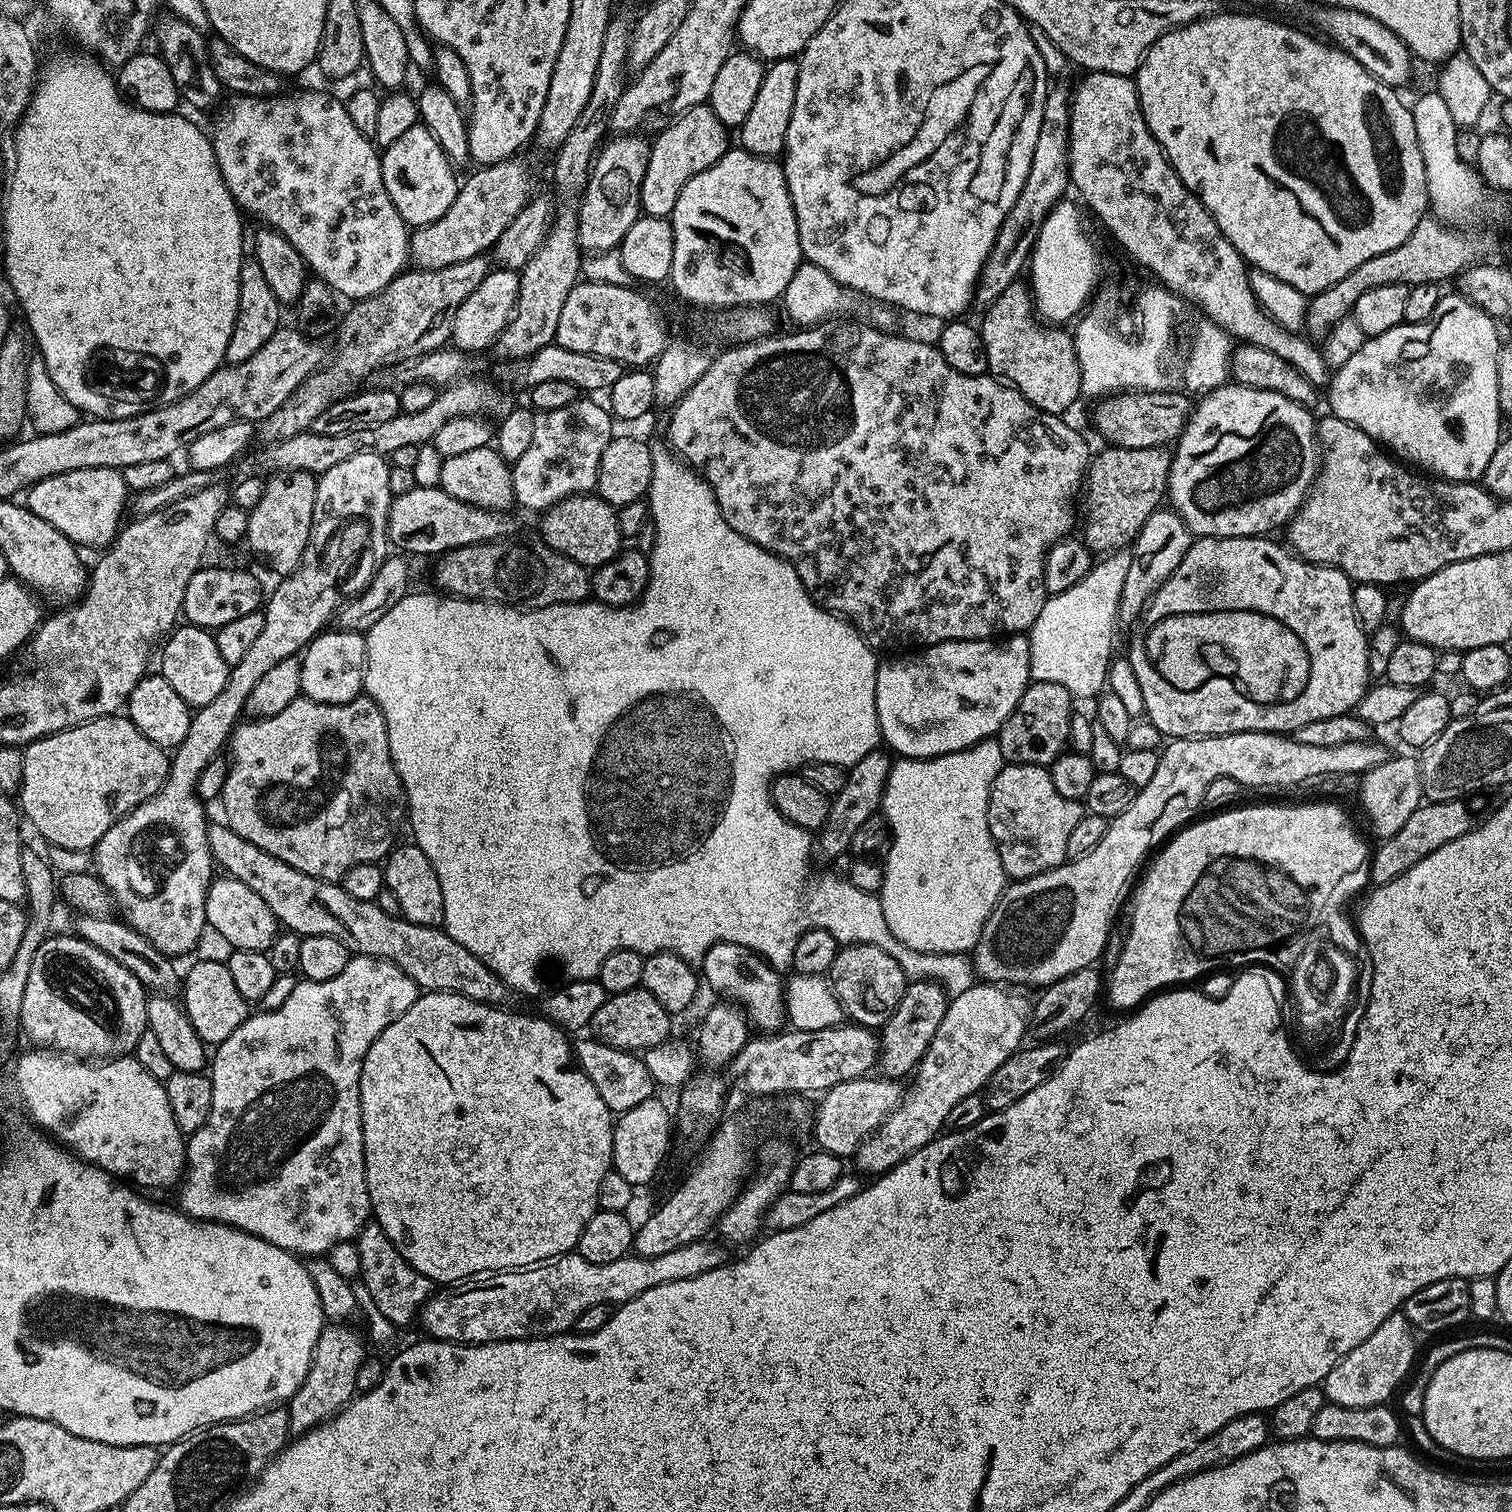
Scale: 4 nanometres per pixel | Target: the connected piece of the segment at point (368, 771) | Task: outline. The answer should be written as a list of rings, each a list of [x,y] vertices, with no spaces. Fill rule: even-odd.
[[[302,694],[297,700],[290,702],[290,706],[286,706],[286,710],[281,710],[278,714],[248,718],[237,723],[236,727],[232,729],[230,748],[231,746],[232,760],[230,759],[228,764],[228,773],[224,779],[222,793],[225,816],[223,819],[229,828],[234,829],[242,838],[246,838],[246,842],[254,842],[254,846],[266,850],[266,854],[274,854],[274,858],[294,866],[294,870],[302,870],[306,874],[316,876],[319,880],[333,882],[343,881],[346,870],[350,870],[354,866],[383,861],[392,851],[394,847],[392,839],[395,838],[400,823],[403,820],[405,823],[406,820],[406,797],[390,754],[386,718],[380,707],[367,694],[361,694],[345,704],[316,702],[311,700],[309,696]]]

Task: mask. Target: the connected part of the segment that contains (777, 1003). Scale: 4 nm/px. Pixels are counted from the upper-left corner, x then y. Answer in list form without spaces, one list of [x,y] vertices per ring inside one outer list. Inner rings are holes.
[[[734,944],[710,946],[710,950],[706,950],[706,954],[698,962],[703,983],[720,992],[716,994],[721,997],[734,997],[735,1003],[744,1009],[749,1025],[753,1029],[760,1028],[756,1030],[764,1034],[775,1034],[786,1024],[785,989],[782,987],[781,977],[772,974],[769,980],[764,980],[770,975],[769,969],[764,966],[760,966],[761,968],[753,976],[748,976],[748,964],[744,961],[744,956],[745,953],[738,950]]]

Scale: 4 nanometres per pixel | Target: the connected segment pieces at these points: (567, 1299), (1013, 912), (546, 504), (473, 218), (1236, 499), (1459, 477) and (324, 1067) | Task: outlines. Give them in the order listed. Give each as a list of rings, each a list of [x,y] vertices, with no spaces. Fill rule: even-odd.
[[[715,1239],[695,1240],[678,1250],[654,1258],[629,1254],[618,1262],[595,1264],[579,1254],[565,1254],[539,1266],[506,1272],[479,1272],[431,1296],[418,1317],[433,1340],[462,1344],[489,1344],[495,1340],[526,1340],[567,1333],[582,1314],[595,1304],[619,1306],[654,1286],[698,1278],[729,1259],[729,1249]]]
[[[1235,732],[1221,736],[1176,738],[1165,744],[1168,745],[1160,752],[1154,778],[1150,778],[1150,782],[1137,791],[1134,802],[1130,802],[1122,814],[1109,819],[1102,842],[1098,842],[1090,854],[1081,860],[1068,860],[1042,874],[1009,883],[1005,887],[990,918],[982,926],[976,947],[970,953],[972,966],[981,981],[1040,990],[1055,980],[1066,978],[1066,974],[1074,974],[1074,970],[1093,967],[1103,957],[1108,931],[1125,895],[1124,887],[1131,882],[1136,871],[1141,871],[1140,863],[1144,855],[1151,848],[1159,849],[1173,833],[1185,827],[1197,815],[1196,811],[1201,811],[1206,786],[1210,786],[1210,782],[1218,778],[1234,778],[1245,789],[1287,790],[1314,774],[1363,774],[1390,759],[1387,746],[1379,744],[1375,738],[1346,742],[1342,746],[1306,746],[1306,742],[1298,742],[1291,735],[1278,732]]]
[[[578,398],[570,406],[562,406],[562,410],[535,413],[530,446],[511,465],[517,505],[533,508],[540,514],[566,498],[595,489],[602,450],[614,439],[614,417],[603,403],[595,404],[592,400],[595,399]]]
[[[520,158],[486,164],[460,184],[460,193],[454,198],[450,210],[429,224],[419,225],[411,233],[408,254],[416,268],[441,268],[454,262],[466,262],[475,256],[483,256],[502,238],[502,230],[518,218],[533,195],[532,176]]]
[[[1229,382],[1222,388],[1213,388],[1211,392],[1203,393],[1194,408],[1194,415],[1184,430],[1184,435],[1176,441],[1168,479],[1167,503],[1186,522],[1193,537],[1201,536],[1259,536],[1272,534],[1275,528],[1283,529],[1288,521],[1296,515],[1297,510],[1304,505],[1304,499],[1312,491],[1318,475],[1318,465],[1322,460],[1322,452],[1318,447],[1318,420],[1311,411],[1303,408],[1298,402],[1286,398],[1274,390],[1254,390],[1250,386],[1242,386]]]
[[[1459,294],[1444,295],[1438,302],[1438,312],[1427,324],[1403,323],[1394,326],[1394,330],[1386,330],[1386,334],[1367,337],[1362,350],[1358,350],[1358,354],[1353,354],[1342,367],[1335,369],[1332,383],[1328,388],[1330,390],[1328,404],[1332,407],[1329,408],[1331,415],[1358,426],[1358,430],[1362,430],[1371,440],[1383,446],[1389,453],[1395,454],[1397,457],[1402,456],[1400,458],[1409,465],[1417,464],[1417,466],[1412,466],[1433,477],[1454,482],[1479,481],[1483,477],[1486,466],[1490,466],[1490,458],[1494,458],[1494,450],[1500,445],[1502,439],[1502,431],[1500,432],[1502,415],[1498,404],[1498,362],[1502,339],[1500,340],[1500,332],[1496,327],[1498,324],[1494,317],[1466,297]]]
[[[353,955],[346,962],[342,974],[334,978],[326,978],[326,982],[301,979],[294,986],[290,998],[282,1002],[282,1006],[257,1011],[257,1016],[256,1013],[249,1015],[248,1019],[242,1022],[242,1026],[238,1026],[234,1034],[230,1034],[230,1038],[215,1045],[210,1056],[212,1077],[210,1114],[204,1125],[197,1132],[191,1133],[186,1140],[186,1167],[178,1184],[180,1211],[195,1220],[213,1220],[219,1224],[229,1224],[304,1258],[323,1257],[334,1246],[347,1240],[355,1241],[372,1216],[372,1203],[366,1186],[362,1106],[360,1105],[362,1062],[366,1058],[366,1050],[374,1046],[378,1034],[382,1034],[382,1030],[386,1030],[390,1022],[402,1018],[402,1014],[406,1014],[406,1010],[414,1006],[417,995],[418,989],[410,974],[398,970],[398,966],[394,966],[392,960]]]

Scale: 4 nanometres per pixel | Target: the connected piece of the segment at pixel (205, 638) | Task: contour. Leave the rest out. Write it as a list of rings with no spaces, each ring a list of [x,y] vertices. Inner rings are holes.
[[[185,623],[177,627],[163,644],[158,672],[166,678],[166,682],[170,682],[170,686],[174,686],[178,698],[182,698],[193,709],[198,709],[214,702],[214,698],[222,694],[222,686],[226,686],[230,666],[224,661],[222,654],[218,654],[216,637],[209,629]]]

